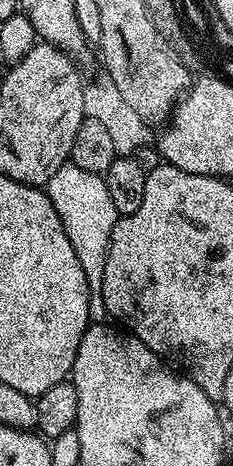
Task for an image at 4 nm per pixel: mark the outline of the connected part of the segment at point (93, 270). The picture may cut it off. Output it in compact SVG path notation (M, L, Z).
M68 161L61 165L61 169L57 169L57 173L53 173L53 177L49 177L45 190L49 201L53 201L53 209L57 209L57 217L61 217L61 225L69 237L69 245L73 245L73 253L77 253L77 261L81 261L81 269L89 285L91 323L104 322L108 313L101 293L101 281L105 277L105 261L109 257L113 229L121 218L113 205L113 197L109 197L107 180L97 173L77 169L77 165Z

